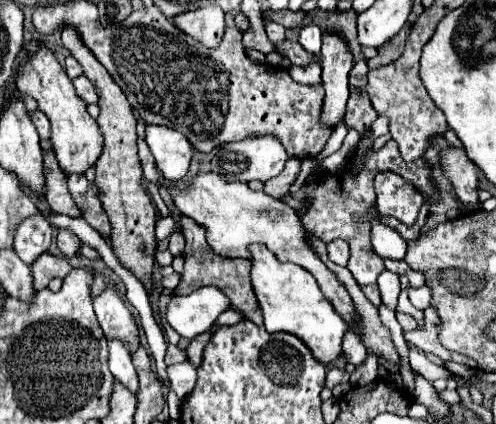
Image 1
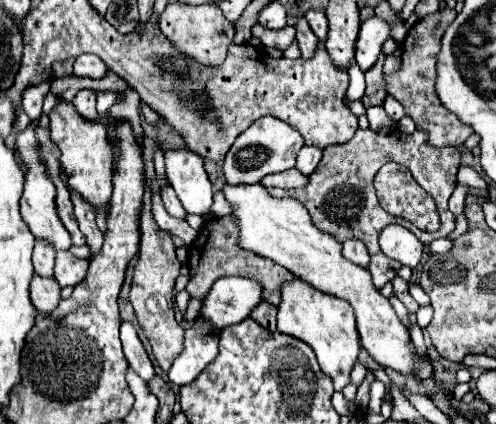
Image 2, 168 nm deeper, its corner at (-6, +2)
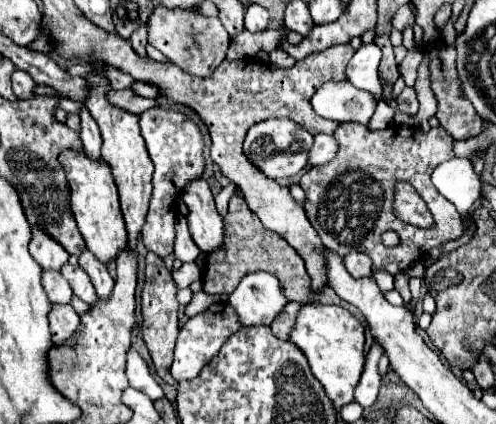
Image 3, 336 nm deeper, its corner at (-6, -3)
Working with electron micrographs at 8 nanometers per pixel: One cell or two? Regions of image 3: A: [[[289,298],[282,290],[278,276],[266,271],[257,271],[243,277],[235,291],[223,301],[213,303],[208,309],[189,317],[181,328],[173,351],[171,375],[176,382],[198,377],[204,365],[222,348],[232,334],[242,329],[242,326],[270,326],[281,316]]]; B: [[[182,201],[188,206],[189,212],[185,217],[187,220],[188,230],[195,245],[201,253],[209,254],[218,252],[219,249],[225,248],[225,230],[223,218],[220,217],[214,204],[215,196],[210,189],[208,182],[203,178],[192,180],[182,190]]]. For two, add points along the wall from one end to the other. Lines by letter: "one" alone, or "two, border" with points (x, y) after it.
A: two, border (227, 298), (235, 312), (242, 325)
B: one

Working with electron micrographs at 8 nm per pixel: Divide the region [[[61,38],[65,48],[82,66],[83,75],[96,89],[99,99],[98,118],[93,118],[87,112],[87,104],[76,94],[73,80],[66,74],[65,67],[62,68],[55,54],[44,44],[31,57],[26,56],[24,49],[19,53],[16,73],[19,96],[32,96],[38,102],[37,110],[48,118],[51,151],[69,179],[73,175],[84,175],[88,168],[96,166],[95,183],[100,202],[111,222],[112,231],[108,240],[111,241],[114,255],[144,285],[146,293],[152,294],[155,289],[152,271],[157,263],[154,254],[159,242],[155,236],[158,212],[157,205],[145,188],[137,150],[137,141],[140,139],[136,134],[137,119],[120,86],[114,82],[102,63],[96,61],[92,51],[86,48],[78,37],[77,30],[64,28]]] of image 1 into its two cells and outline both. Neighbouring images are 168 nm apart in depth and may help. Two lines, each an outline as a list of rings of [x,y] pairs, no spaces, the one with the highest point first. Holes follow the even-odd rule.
[[[71,27],[64,28],[61,38],[71,56],[82,66],[83,75],[94,85],[99,99],[97,124],[104,135],[104,148],[96,161],[95,183],[98,187],[100,202],[111,222],[112,231],[108,240],[111,241],[114,255],[120,264],[144,285],[147,294],[152,294],[155,289],[152,271],[157,263],[154,254],[159,242],[155,236],[158,212],[157,205],[145,188],[137,150],[137,141],[140,139],[136,134],[137,119],[120,86],[114,82],[102,63],[96,61],[92,51],[86,48],[78,37],[77,30]]]
[[[41,44],[35,55],[27,57],[25,50],[19,53],[16,85],[19,96],[32,96],[40,112],[46,115],[50,123],[49,141],[52,152],[64,174],[70,179],[73,175],[84,175],[96,161],[104,148],[104,135],[97,124],[97,119],[87,112],[87,104],[76,94],[73,80],[66,74],[55,54],[46,45]]]

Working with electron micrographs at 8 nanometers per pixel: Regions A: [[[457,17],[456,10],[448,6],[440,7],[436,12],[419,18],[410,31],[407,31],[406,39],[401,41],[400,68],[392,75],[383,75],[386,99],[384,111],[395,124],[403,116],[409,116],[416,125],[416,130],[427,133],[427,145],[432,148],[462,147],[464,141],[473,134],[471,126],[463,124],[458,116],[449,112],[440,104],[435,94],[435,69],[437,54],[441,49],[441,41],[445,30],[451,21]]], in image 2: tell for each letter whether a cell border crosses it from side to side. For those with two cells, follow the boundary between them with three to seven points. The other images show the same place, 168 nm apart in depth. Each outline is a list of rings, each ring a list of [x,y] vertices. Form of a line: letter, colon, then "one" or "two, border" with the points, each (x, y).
A: two, border (387, 95), (391, 95), (401, 105), (405, 114)

